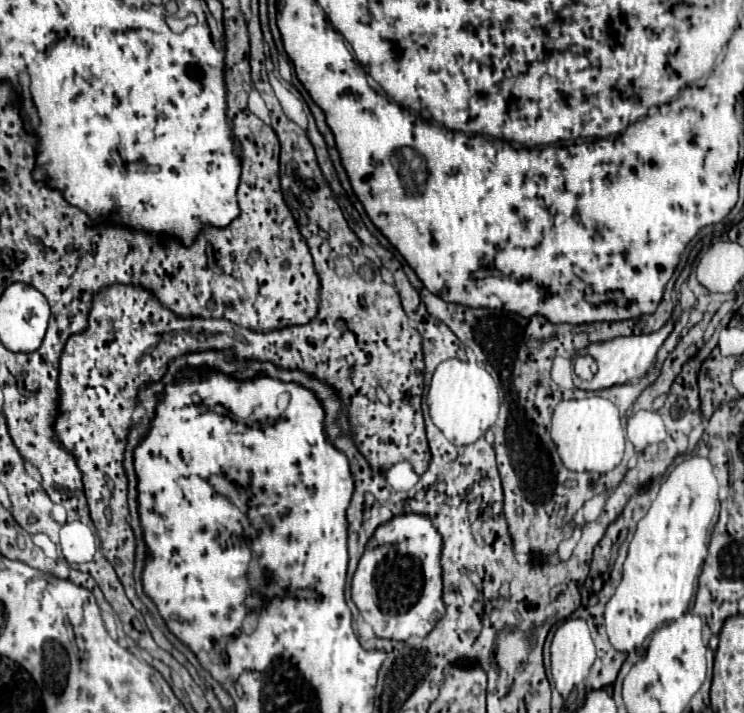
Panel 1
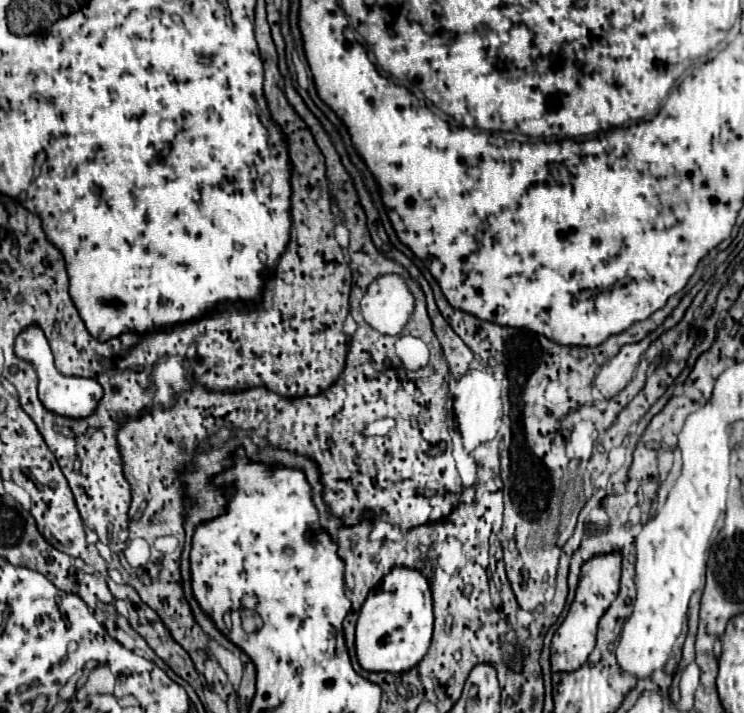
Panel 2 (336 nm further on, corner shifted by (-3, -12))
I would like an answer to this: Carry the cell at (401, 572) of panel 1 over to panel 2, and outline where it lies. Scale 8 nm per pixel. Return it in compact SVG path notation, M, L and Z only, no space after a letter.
M393 568L375 586L357 620L357 660L367 672L405 672L417 666L429 650L433 634L433 600L431 588L419 570Z

